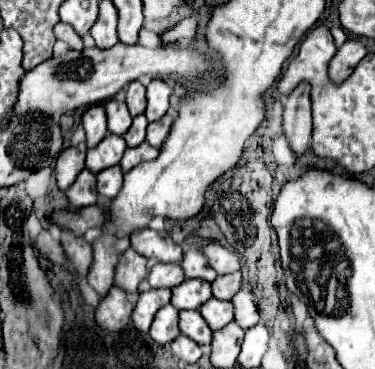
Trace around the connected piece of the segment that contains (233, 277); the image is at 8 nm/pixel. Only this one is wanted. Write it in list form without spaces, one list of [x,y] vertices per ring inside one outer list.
[[[241,272],[219,276],[213,284],[213,296],[219,300],[231,300],[241,290]]]

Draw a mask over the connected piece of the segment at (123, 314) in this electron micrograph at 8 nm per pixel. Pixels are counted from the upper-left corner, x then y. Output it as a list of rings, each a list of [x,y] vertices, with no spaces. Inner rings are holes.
[[[111,286],[107,296],[101,300],[101,304],[95,310],[95,320],[103,330],[117,332],[127,326],[131,320],[133,304],[127,298],[127,292],[119,286]]]

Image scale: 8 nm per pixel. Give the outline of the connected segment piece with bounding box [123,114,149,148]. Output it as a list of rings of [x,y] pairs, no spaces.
[[[143,114],[133,118],[133,124],[131,124],[131,128],[129,128],[129,130],[127,130],[127,134],[123,136],[129,148],[133,148],[133,146],[139,146],[141,142],[145,142],[145,130],[147,130],[147,124],[149,124],[149,122],[147,122],[147,118],[145,118]]]

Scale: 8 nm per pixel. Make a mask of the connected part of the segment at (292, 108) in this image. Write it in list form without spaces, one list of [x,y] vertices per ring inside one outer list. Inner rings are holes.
[[[299,84],[283,106],[283,134],[295,156],[309,150],[311,144],[311,102],[309,84]]]

